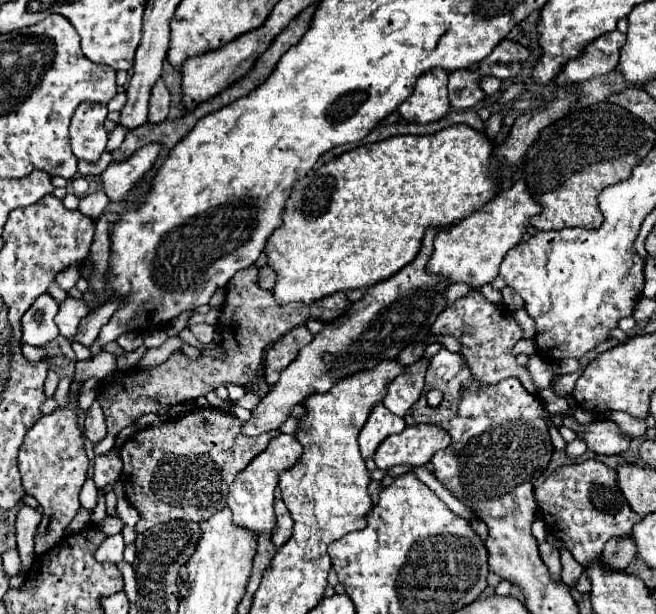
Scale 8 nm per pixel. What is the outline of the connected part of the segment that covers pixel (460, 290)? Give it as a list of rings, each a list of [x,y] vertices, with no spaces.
[[[450,284],[448,286],[448,294],[446,294],[446,298],[444,298],[444,302],[450,306],[450,302],[454,302],[454,300],[458,300],[458,298],[462,298],[464,294],[468,294],[472,288],[470,286],[464,286],[464,284]]]

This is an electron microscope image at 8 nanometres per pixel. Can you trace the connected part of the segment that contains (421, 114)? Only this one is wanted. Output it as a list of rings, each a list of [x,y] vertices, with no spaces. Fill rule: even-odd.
[[[436,70],[436,74],[424,74],[424,78],[418,78],[416,82],[412,98],[408,98],[398,112],[408,122],[416,124],[428,124],[444,118],[450,110],[446,86],[448,74],[444,74],[444,70]]]

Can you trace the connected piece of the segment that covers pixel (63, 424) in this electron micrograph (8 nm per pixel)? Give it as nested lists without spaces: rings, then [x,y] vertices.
[[[74,380],[68,392],[68,404],[56,408],[52,414],[42,416],[24,436],[18,454],[18,468],[22,474],[22,484],[28,494],[32,494],[42,506],[42,522],[36,534],[36,554],[56,546],[64,536],[64,528],[76,516],[80,502],[78,494],[88,478],[88,456],[84,450],[84,434],[78,426],[78,396],[84,382]]]

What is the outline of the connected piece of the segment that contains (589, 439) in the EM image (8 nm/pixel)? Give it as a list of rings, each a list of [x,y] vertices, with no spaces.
[[[564,418],[564,426],[580,434],[588,450],[596,454],[622,454],[630,446],[630,438],[612,420],[594,420],[588,426],[580,426],[572,418]]]

